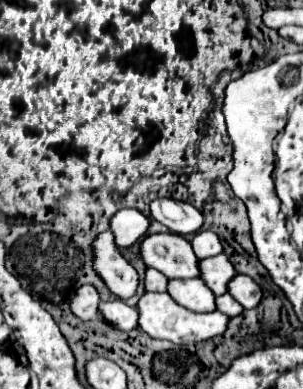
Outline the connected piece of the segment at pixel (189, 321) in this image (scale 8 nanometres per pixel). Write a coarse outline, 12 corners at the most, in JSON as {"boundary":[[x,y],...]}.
{"boundary":[[144,293],[138,327],[176,345],[222,335],[220,311],[192,313],[166,293]]}

